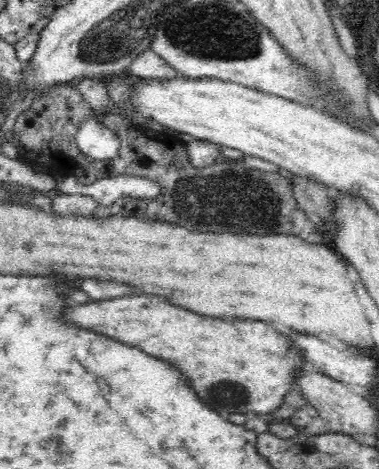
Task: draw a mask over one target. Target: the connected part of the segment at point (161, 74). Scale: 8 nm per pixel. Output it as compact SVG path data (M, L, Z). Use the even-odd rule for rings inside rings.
M147 49L140 53L126 69L126 73L135 78L157 78L157 79L170 79L177 76L185 76L178 71L175 71L168 63L161 59L153 50Z

